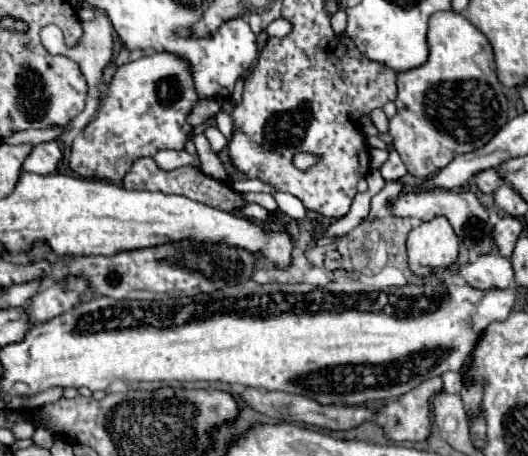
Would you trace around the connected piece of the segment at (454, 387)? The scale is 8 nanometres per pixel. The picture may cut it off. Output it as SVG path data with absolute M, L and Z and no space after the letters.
M446 373L446 375L442 375L442 381L444 381L446 393L460 393L460 389L462 389L460 373Z

